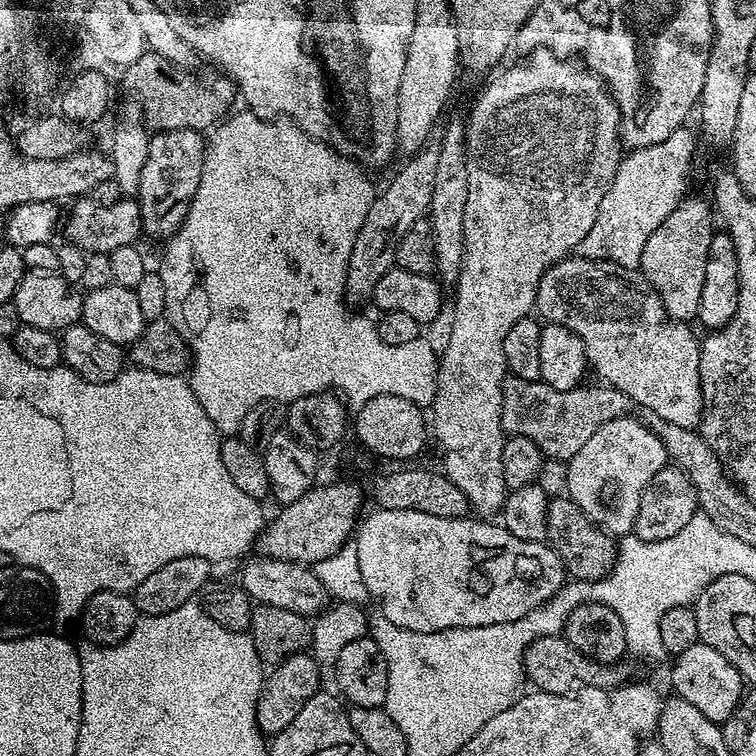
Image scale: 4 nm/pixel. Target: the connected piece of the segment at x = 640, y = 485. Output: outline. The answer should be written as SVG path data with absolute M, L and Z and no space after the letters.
M635 415L619 416L606 426L598 426L582 450L567 461L568 489L566 495L573 500L602 531L613 538L631 533L635 526L642 494L651 479L669 463L668 452L651 427L639 424Z

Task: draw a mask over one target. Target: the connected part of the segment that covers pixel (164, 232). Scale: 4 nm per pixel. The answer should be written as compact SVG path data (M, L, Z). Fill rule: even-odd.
M176 129L169 132L157 131L148 141L146 166L142 166L140 179L140 220L148 236L171 238L182 226L190 202L198 190L202 178L202 162L206 140L194 129Z

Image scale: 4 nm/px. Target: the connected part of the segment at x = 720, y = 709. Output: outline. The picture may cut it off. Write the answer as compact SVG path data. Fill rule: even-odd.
M697 642L677 655L672 662L671 691L675 695L690 702L690 706L702 710L702 714L706 714L706 718L710 718L715 724L723 725L724 721L732 717L734 710L744 699L746 681L733 664L726 662L726 658L722 658L722 654L714 650L714 646Z

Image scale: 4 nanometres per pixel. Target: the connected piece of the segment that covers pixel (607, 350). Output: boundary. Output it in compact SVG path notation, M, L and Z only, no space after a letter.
M577 254L569 255L567 258L552 264L544 272L544 276L540 280L540 285L536 291L536 307L535 311L547 323L562 324L570 329L575 336L584 343L584 349L588 355L588 362L591 371L597 372L601 376L605 385L611 386L619 390L622 394L628 396L629 401L633 405L641 404L644 408L649 408L653 412L656 420L665 420L666 422L674 422L674 426L682 426L683 428L695 429L700 422L700 414L702 411L702 401L700 399L700 340L691 332L687 323L678 320L669 320L664 303L660 301L660 295L656 289L648 285L648 281L635 268L623 268L620 265L612 264L610 261L587 260L586 257Z

